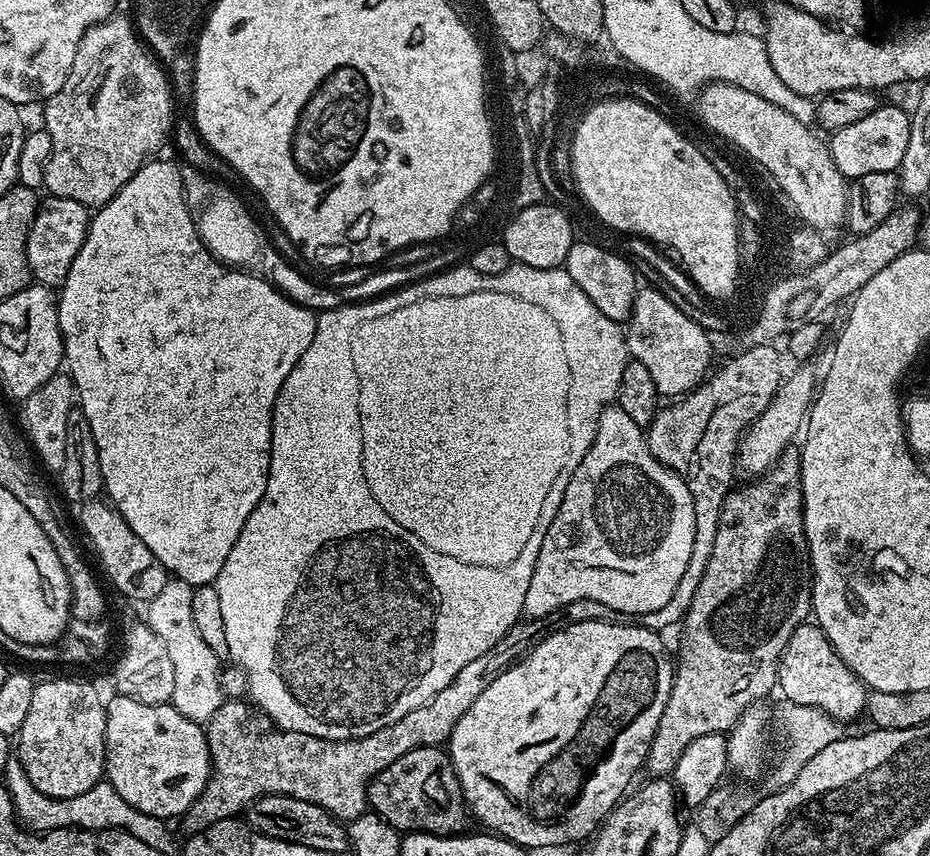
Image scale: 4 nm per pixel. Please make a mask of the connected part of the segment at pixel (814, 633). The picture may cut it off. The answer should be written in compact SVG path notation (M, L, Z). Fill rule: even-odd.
M815 622L799 624L786 642L786 650L780 656L778 688L784 691L783 699L802 706L816 707L839 722L856 720L865 715L869 689L842 662L842 658L830 646L826 634Z

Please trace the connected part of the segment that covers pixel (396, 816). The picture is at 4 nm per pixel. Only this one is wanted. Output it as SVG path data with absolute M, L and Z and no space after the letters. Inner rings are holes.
M440 746L412 748L402 758L390 762L369 782L368 803L371 811L401 834L428 832L432 836L450 836L463 833L470 821L452 759Z

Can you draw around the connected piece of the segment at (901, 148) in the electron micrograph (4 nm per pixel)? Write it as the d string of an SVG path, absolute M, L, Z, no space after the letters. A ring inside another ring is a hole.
M881 103L870 114L866 114L866 118L831 133L830 147L834 166L838 166L838 170L849 181L862 178L862 174L896 172L902 162L902 154L906 154L911 121L907 111Z

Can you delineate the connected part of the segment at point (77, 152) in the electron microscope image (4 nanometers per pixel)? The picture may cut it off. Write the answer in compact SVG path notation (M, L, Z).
M113 14L107 20L96 24L90 30L86 30L82 42L78 42L78 50L74 54L74 66L70 66L70 74L66 78L66 82L62 82L62 90L58 90L58 94L54 94L43 105L44 124L42 124L42 128L43 131L50 134L50 142L52 143L50 162L46 166L46 174L44 175L44 188L58 198L74 198L74 202L82 202L82 206L89 210L101 208L103 204L110 202L110 198L114 198L114 194L118 190L122 190L122 186L126 186L126 182L130 182L130 178L134 178L134 174L138 174L138 170L143 164L148 163L159 153L156 151L163 146L164 135L167 137L173 131L172 96L174 97L174 92L170 87L169 77L163 67L150 55L149 49L142 43L133 21L129 17L127 20L124 16Z

